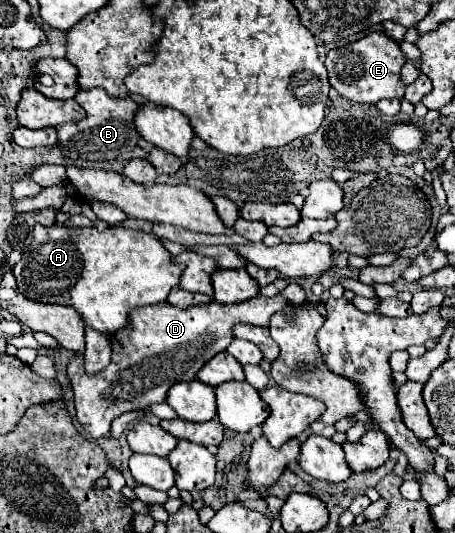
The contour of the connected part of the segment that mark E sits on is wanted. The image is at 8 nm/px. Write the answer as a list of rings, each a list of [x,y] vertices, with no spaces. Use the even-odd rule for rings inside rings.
[[[370,33],[364,39],[350,43],[346,47],[334,47],[324,65],[330,75],[330,85],[346,99],[356,103],[378,103],[380,99],[394,99],[404,95],[404,85],[400,81],[400,69],[404,65],[404,55],[398,41],[386,33]]]

